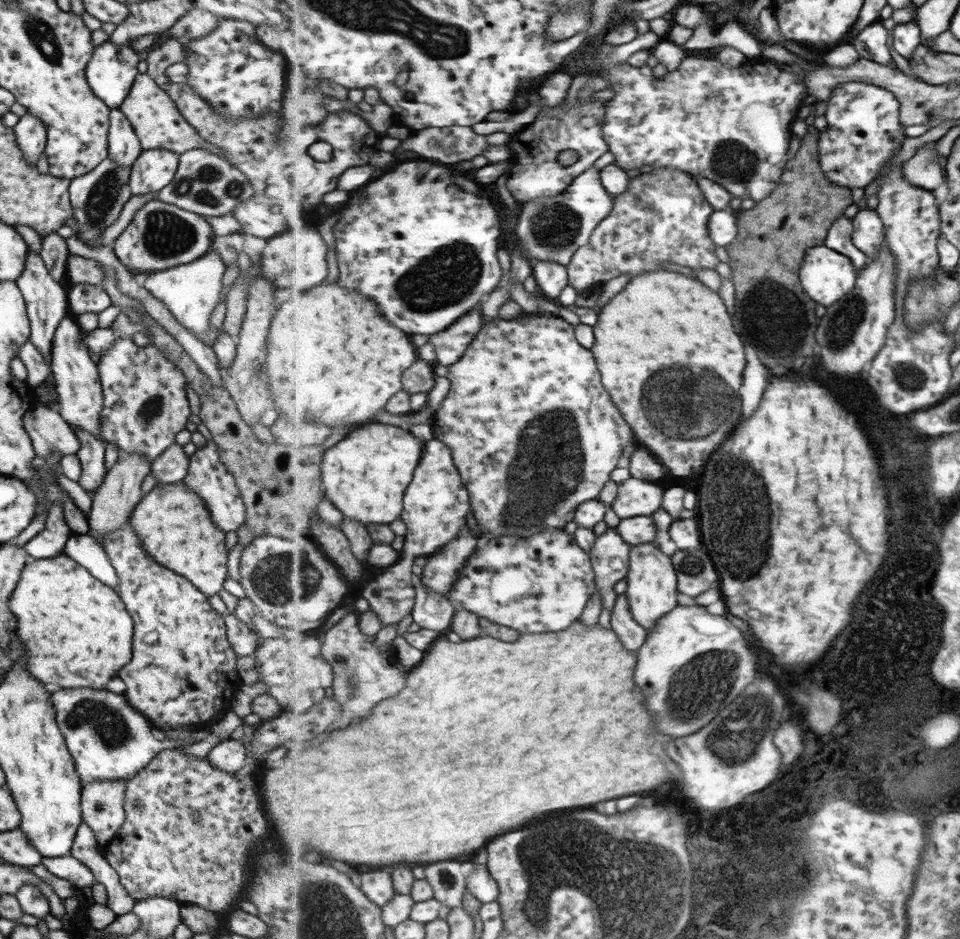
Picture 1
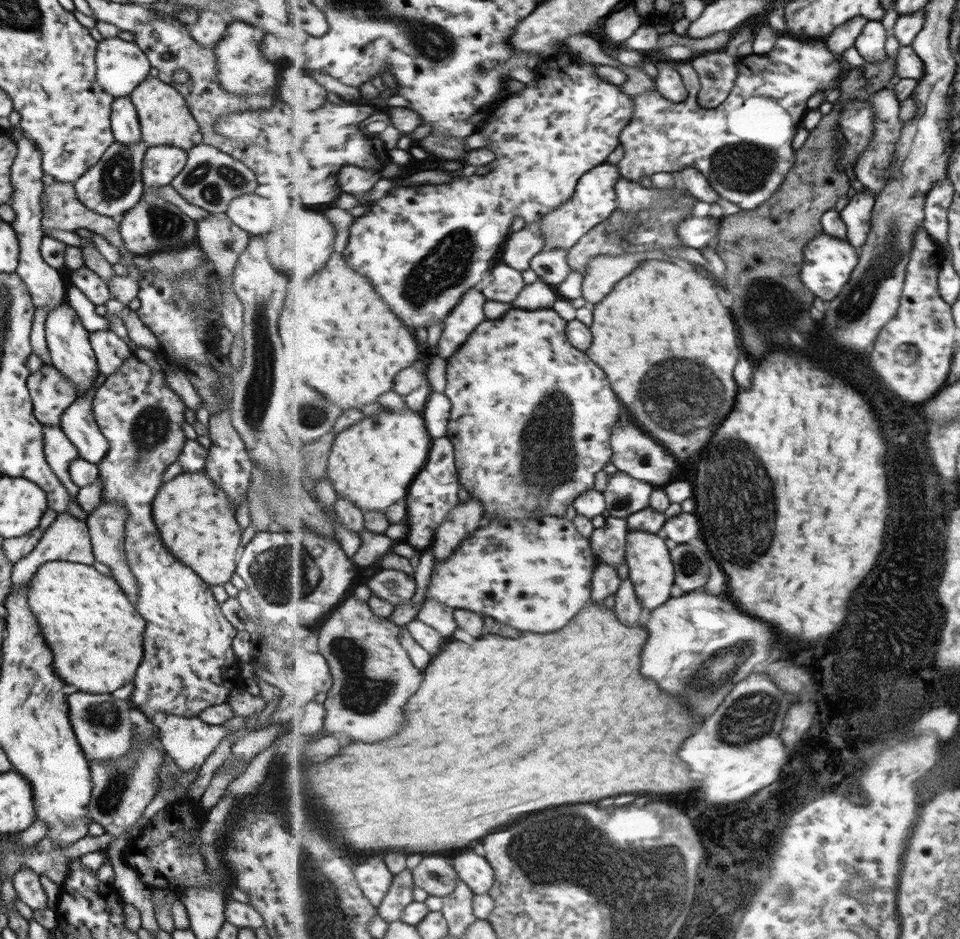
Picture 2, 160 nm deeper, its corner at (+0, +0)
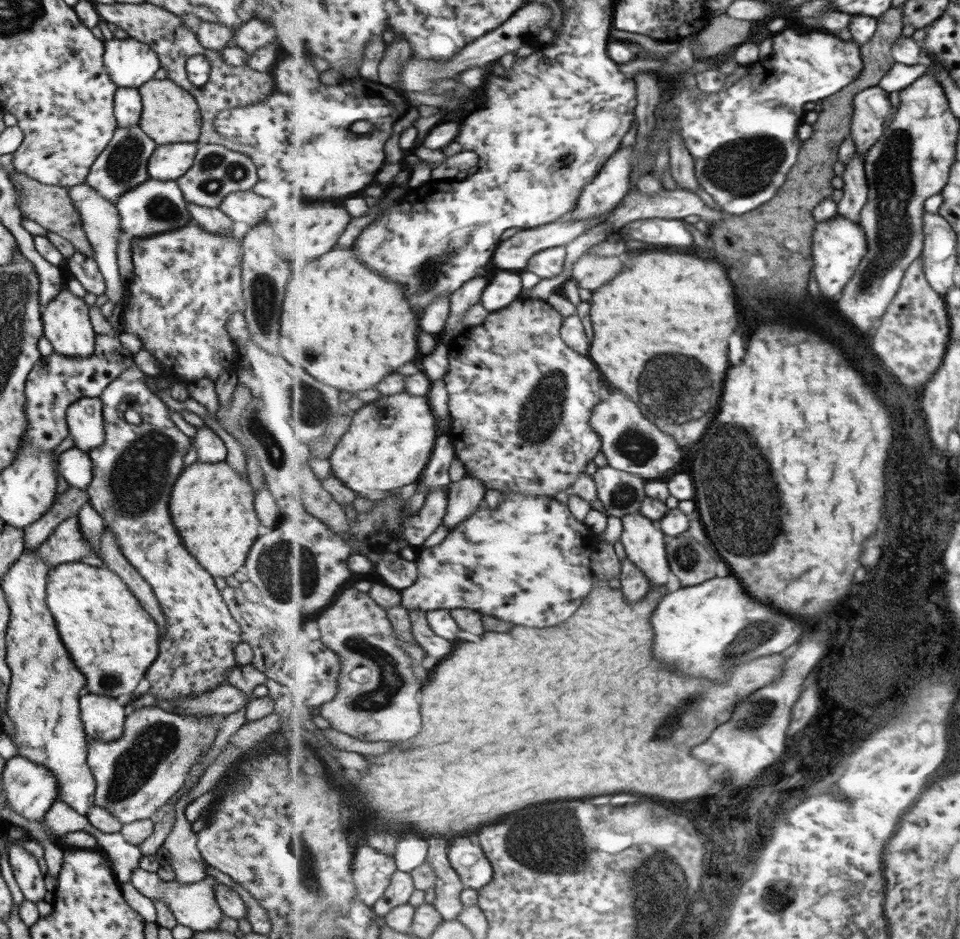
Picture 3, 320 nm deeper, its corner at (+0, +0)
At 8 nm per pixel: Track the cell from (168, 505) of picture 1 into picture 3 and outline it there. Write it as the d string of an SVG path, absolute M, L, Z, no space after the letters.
M196 460L184 467L175 479L168 500L167 512L191 556L213 578L215 576L225 578L243 568L250 546L262 531L253 511L253 505L260 500L247 476L241 477L241 474L235 472L226 461L210 463Z

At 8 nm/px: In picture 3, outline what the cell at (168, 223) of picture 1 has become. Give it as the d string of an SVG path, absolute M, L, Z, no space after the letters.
M145 179L137 186L127 189L114 202L120 216L120 230L130 238L149 238L153 234L182 227L191 218L177 183L172 180Z

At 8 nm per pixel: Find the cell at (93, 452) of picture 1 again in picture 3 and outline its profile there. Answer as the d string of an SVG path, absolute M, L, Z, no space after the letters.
M83 397L72 402L65 411L66 425L68 434L71 435L73 440L73 447L88 452L103 444L104 441L104 428L102 425L102 404L98 397Z

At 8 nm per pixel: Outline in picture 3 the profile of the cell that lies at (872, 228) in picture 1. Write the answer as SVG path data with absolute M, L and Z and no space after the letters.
M857 151L853 158L850 163L845 164L842 172L844 197L838 204L838 214L859 223L861 211L868 199L868 178L866 177L864 156Z

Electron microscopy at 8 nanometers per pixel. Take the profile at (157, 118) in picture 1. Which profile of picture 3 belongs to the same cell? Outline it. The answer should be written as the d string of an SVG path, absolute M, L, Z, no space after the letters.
M152 78L138 86L137 90L142 102L137 125L156 145L197 142L200 133L200 114L190 92L167 78Z

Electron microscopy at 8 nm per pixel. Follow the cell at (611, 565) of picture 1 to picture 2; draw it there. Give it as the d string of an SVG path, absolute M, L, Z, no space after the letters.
M608 517L605 526L595 529L590 536L594 551L599 554L601 562L616 569L626 560L627 535L630 528L627 519Z

